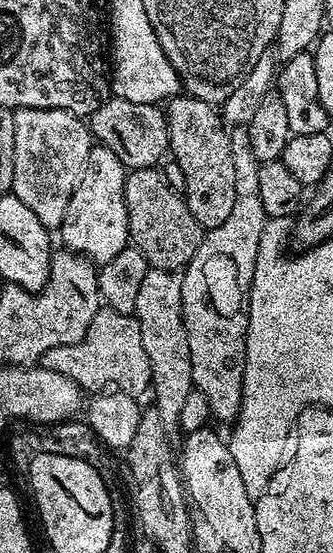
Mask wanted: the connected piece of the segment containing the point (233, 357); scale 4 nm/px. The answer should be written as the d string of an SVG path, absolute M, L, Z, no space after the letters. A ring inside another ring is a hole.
M245 126L229 129L232 146L232 166L236 170L236 202L220 226L209 229L203 235L199 248L186 263L182 278L182 317L188 338L188 354L192 362L194 388L202 392L215 420L237 421L242 405L242 383L246 365L246 335L250 317L250 287L256 270L256 254L260 250L260 234L268 219L264 202L260 202L260 166L262 163L252 154L252 142Z

